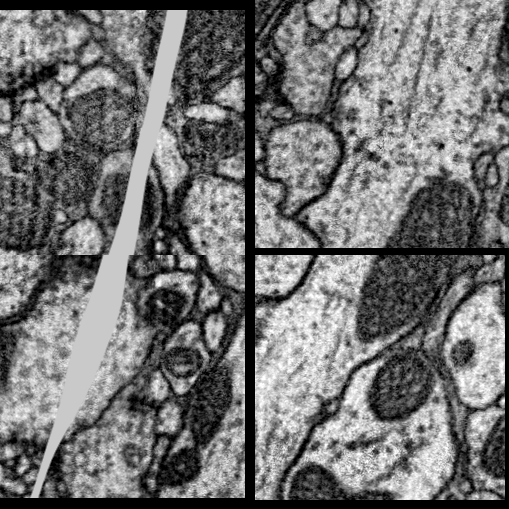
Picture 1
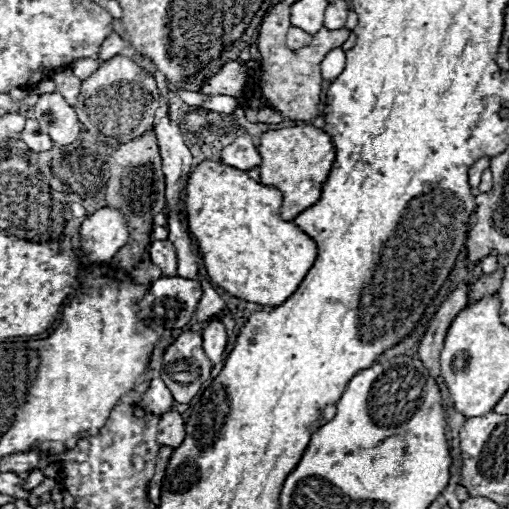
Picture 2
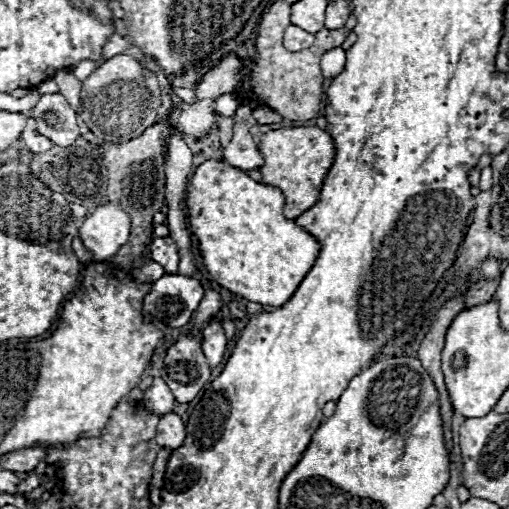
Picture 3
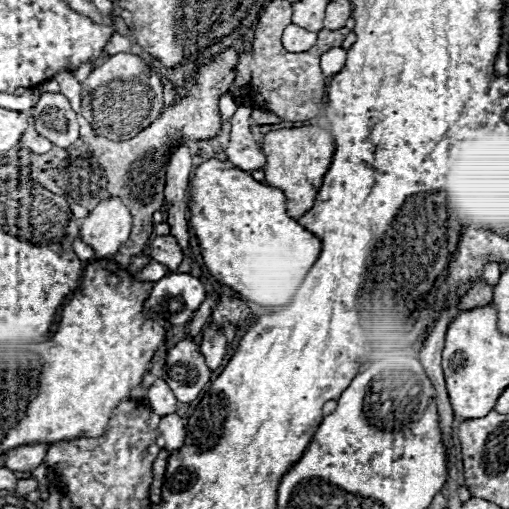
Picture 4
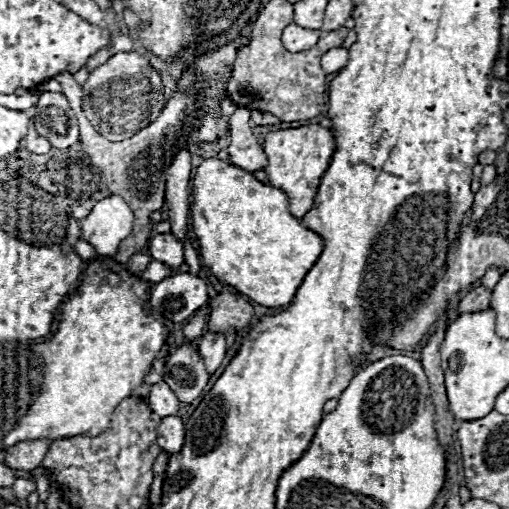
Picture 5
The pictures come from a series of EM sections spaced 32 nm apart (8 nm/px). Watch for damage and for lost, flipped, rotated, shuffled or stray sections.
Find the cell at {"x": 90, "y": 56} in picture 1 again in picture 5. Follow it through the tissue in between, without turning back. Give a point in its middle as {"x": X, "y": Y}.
{"x": 121, "y": 43}

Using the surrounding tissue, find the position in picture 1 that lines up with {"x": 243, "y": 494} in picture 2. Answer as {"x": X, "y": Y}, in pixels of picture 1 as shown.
{"x": 240, "y": 485}

